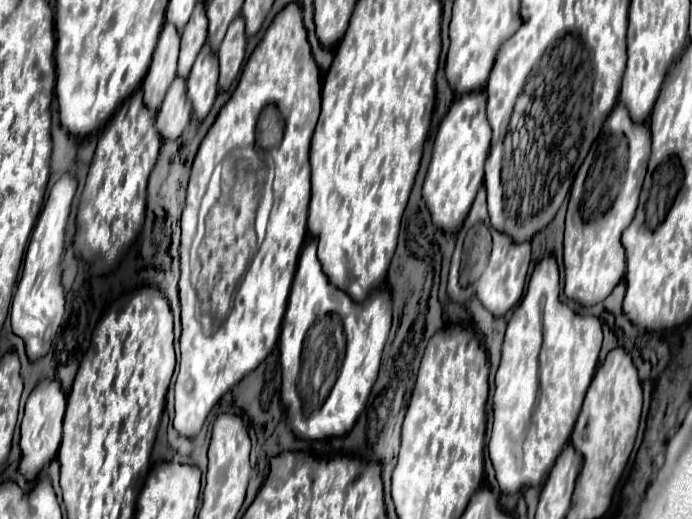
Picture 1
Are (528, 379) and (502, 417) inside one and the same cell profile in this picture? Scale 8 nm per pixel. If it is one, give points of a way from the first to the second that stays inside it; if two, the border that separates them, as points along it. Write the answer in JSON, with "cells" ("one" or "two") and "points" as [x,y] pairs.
{"cells":"one","points":[[511,394]]}

